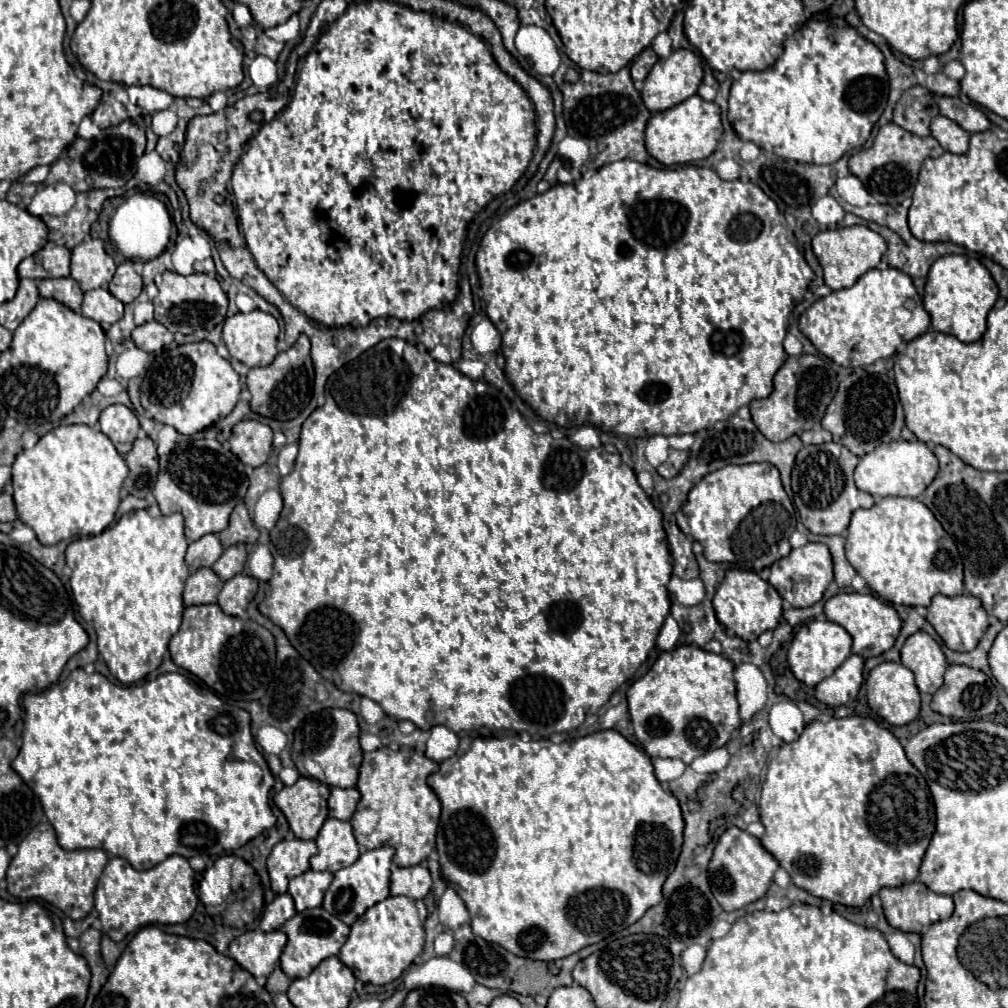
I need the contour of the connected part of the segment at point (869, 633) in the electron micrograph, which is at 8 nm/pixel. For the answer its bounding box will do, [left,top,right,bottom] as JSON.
[825,592,901,660]

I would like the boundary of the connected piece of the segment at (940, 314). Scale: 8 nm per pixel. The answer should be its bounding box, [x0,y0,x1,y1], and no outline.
[923,254,997,342]

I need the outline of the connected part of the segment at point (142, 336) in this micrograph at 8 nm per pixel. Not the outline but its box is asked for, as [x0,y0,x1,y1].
[131,320,173,352]

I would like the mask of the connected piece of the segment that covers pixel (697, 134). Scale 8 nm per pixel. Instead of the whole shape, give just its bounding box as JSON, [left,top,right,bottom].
[645,96,721,166]

